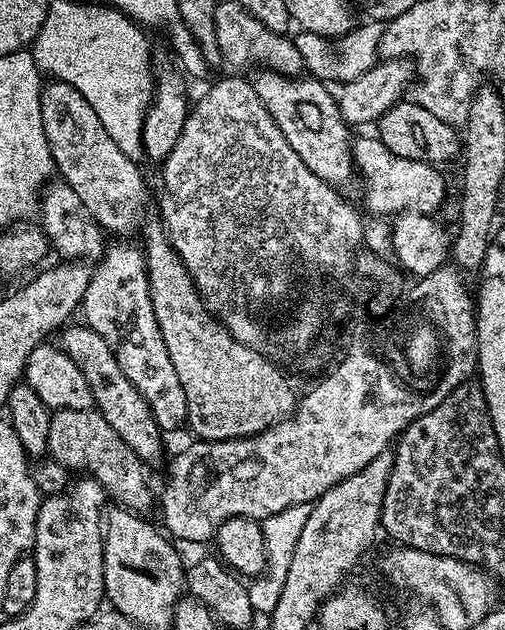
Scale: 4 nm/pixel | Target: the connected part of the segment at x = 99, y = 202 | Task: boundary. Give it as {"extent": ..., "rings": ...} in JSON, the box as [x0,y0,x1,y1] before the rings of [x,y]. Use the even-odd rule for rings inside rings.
{"extent":[39,80,149,236],"rings":[[[49,80],[40,87],[39,101],[41,104],[41,119],[43,132],[49,142],[49,151],[53,157],[56,173],[83,200],[83,208],[91,212],[102,230],[113,236],[133,236],[133,233],[145,222],[145,213],[149,210],[149,190],[145,187],[145,178],[141,175],[138,163],[111,140],[107,128],[103,128],[103,120],[95,114],[95,109],[84,98],[83,93],[77,91],[65,82]]]}

